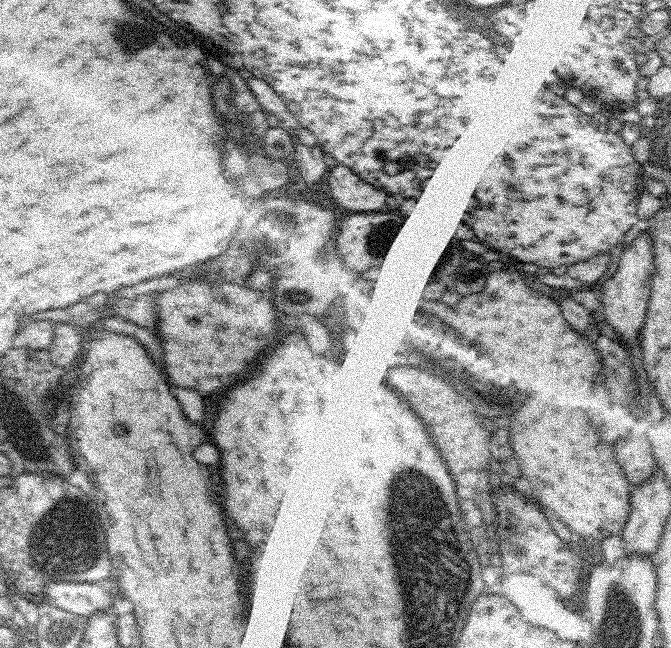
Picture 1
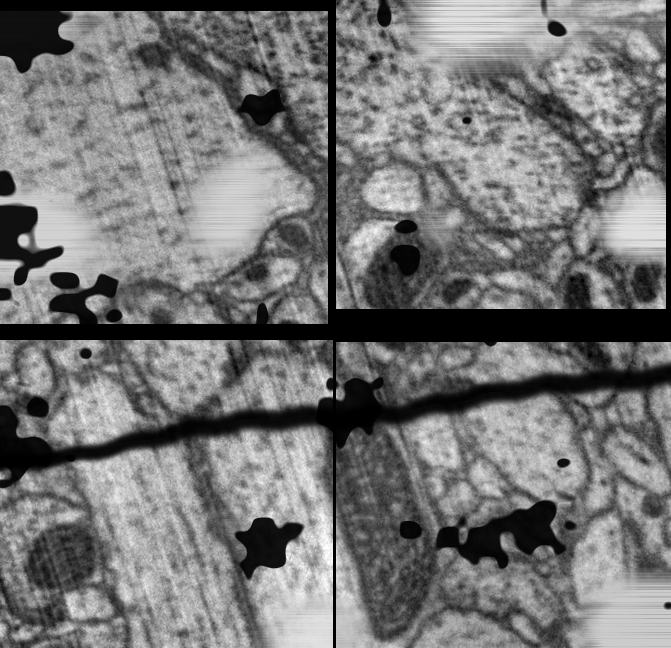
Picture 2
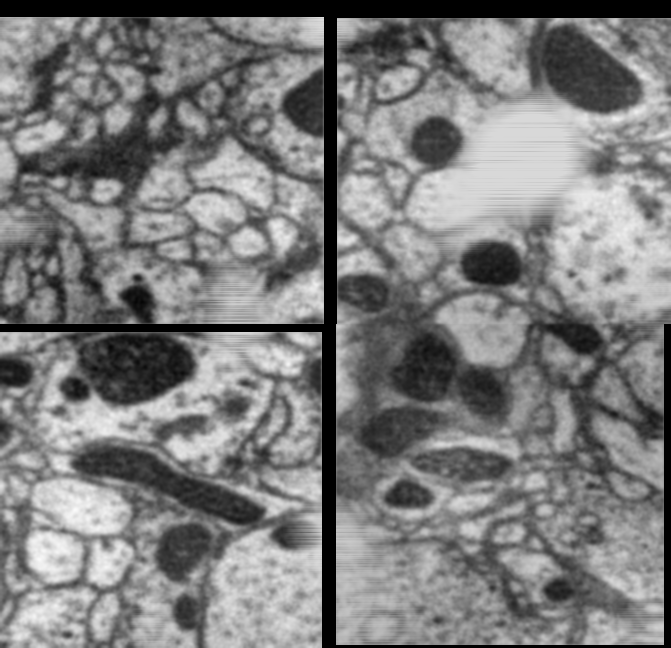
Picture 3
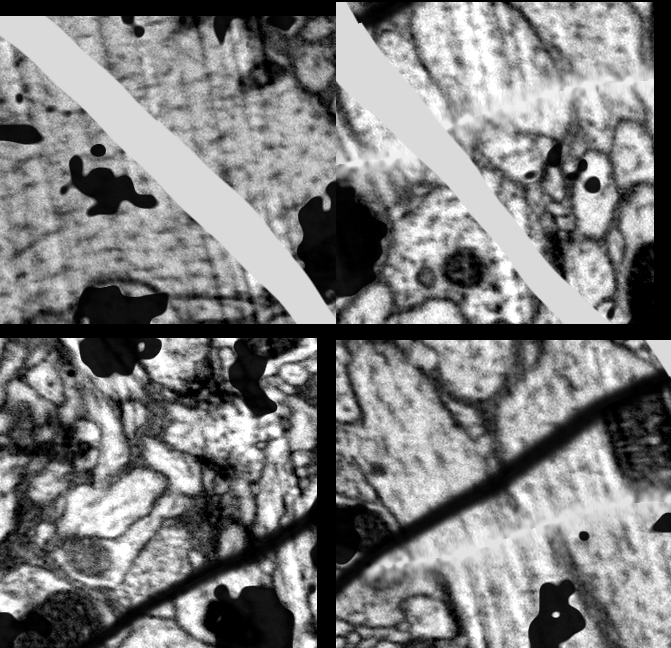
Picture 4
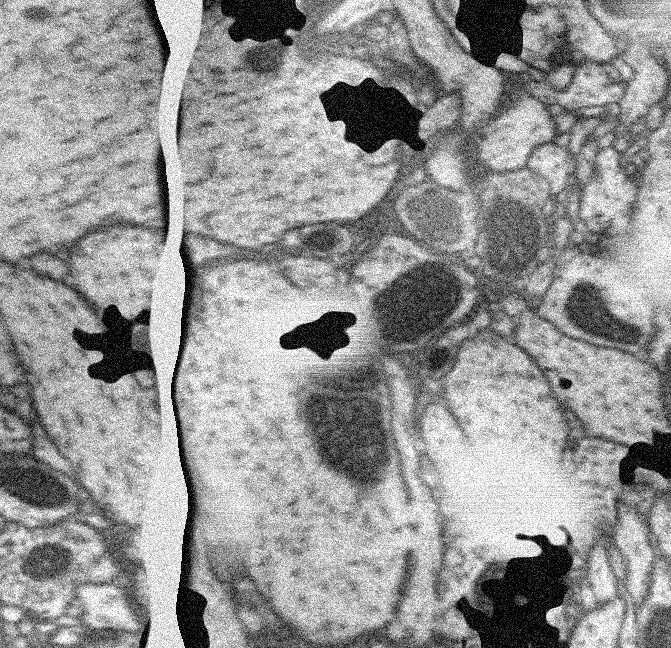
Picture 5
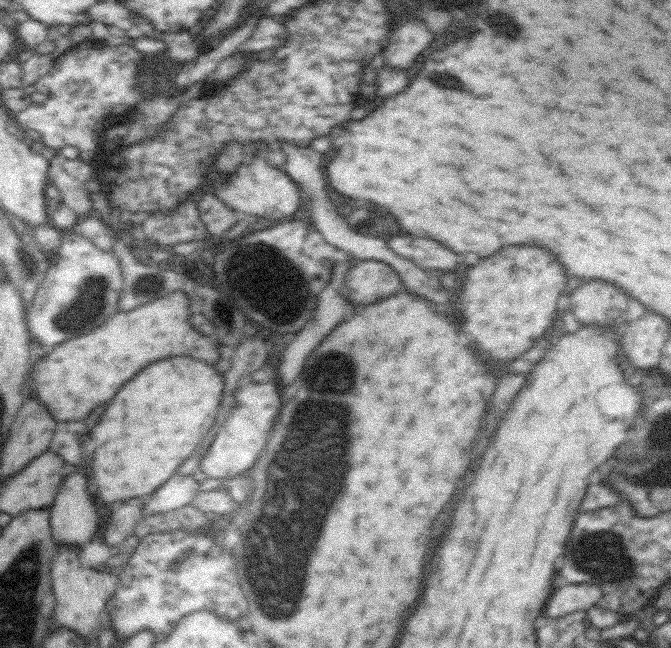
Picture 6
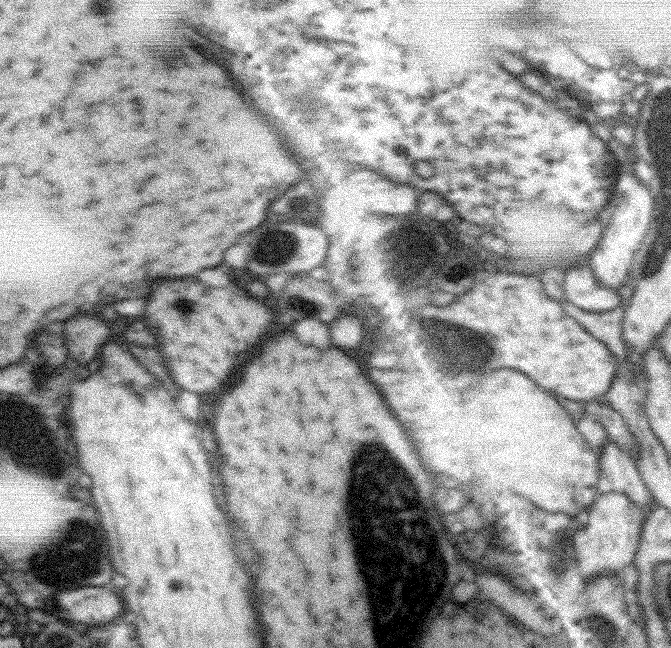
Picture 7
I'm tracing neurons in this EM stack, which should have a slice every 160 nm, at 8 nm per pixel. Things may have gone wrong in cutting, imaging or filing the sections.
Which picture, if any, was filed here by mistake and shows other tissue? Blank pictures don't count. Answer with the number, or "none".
3

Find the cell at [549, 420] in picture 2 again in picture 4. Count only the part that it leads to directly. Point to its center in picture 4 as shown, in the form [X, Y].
[480, 49]

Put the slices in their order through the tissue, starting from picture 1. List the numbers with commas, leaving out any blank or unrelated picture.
1, 7, 2, 6, 4, 5

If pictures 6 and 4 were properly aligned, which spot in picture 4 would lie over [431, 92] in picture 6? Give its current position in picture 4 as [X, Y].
[257, 98]

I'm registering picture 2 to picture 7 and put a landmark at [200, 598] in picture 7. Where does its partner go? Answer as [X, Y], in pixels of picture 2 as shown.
[191, 590]

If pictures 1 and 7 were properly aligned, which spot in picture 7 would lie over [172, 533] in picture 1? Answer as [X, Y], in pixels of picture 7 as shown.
[179, 541]

